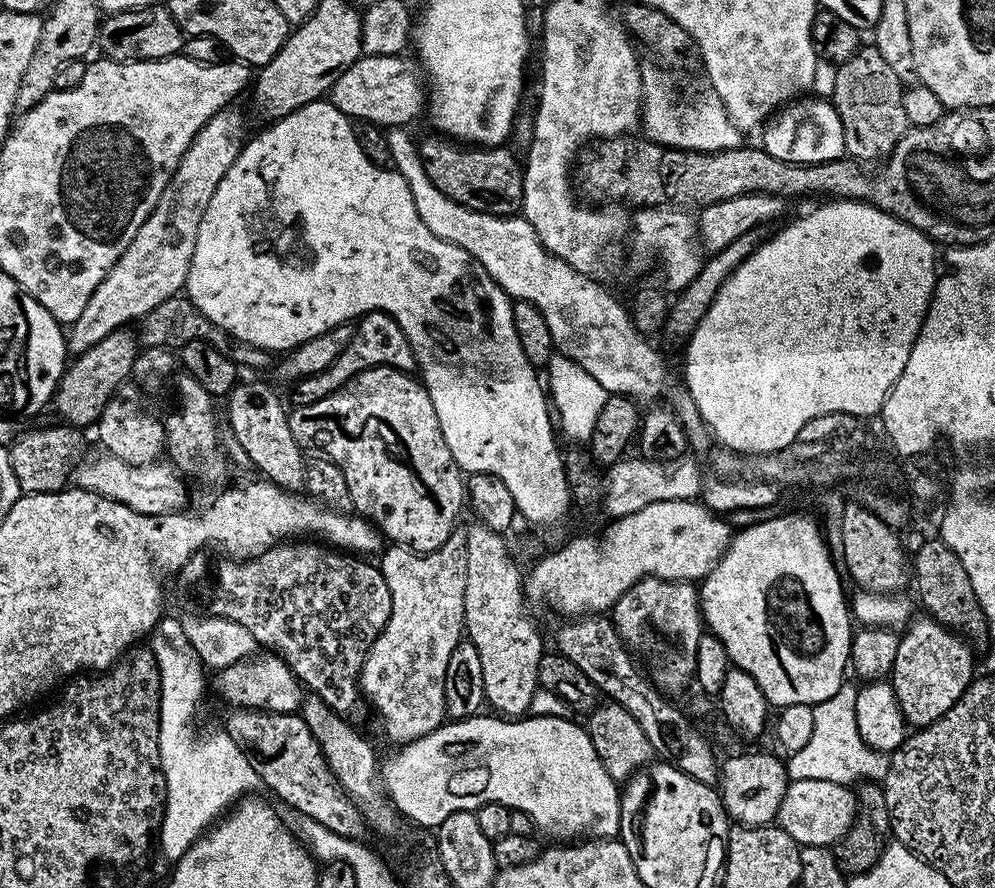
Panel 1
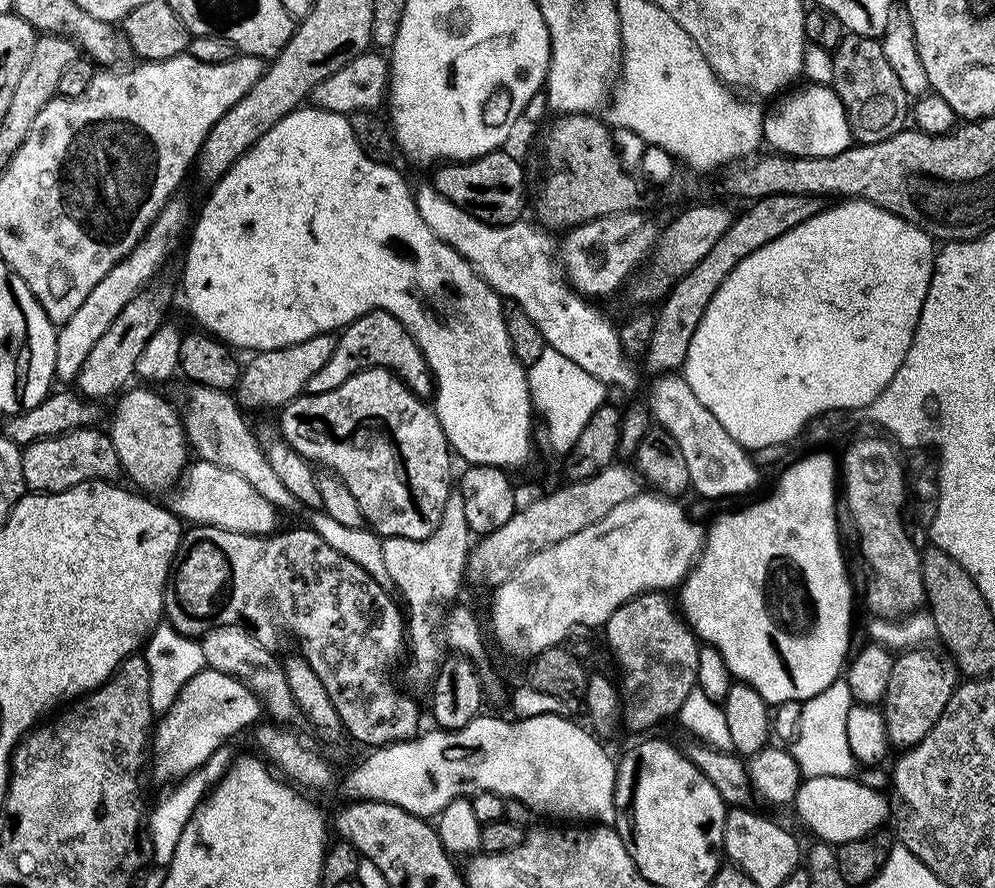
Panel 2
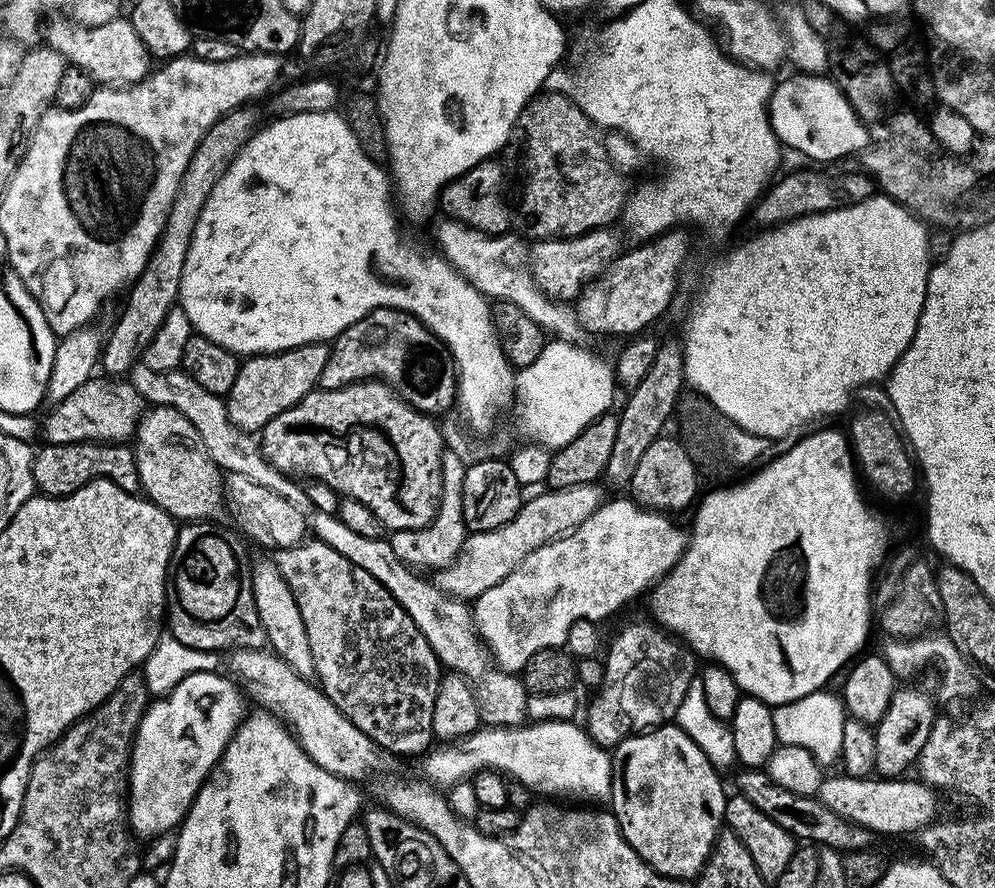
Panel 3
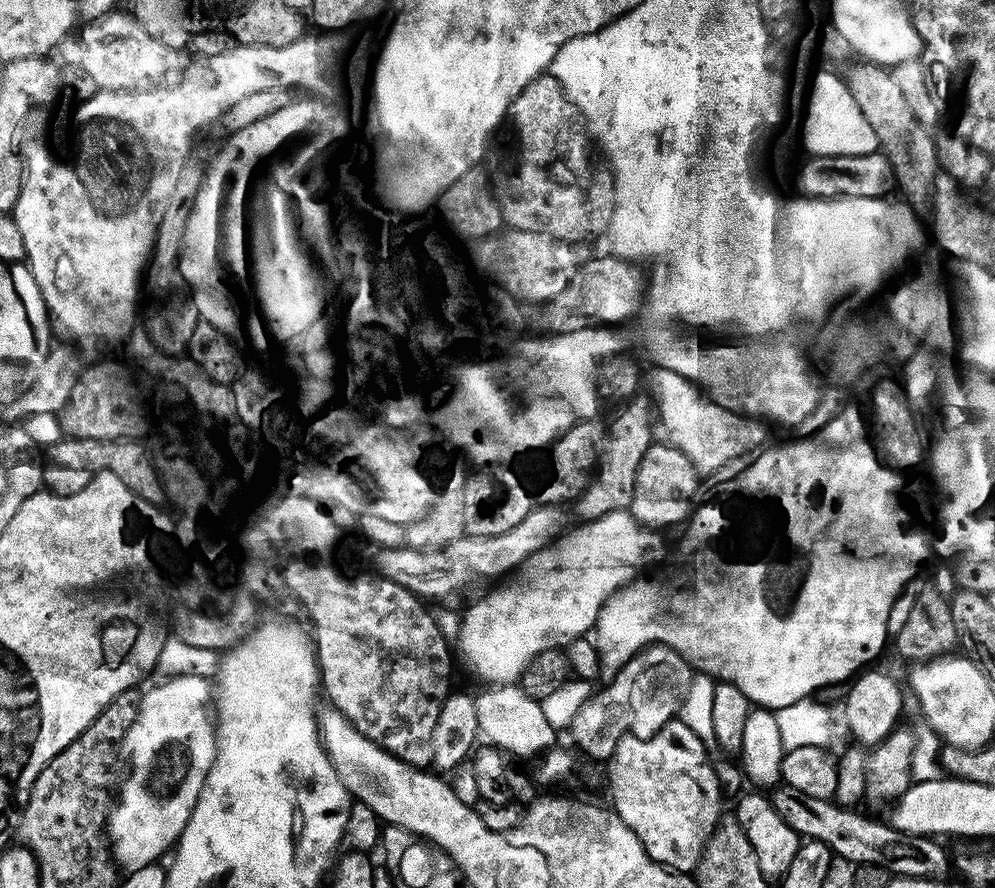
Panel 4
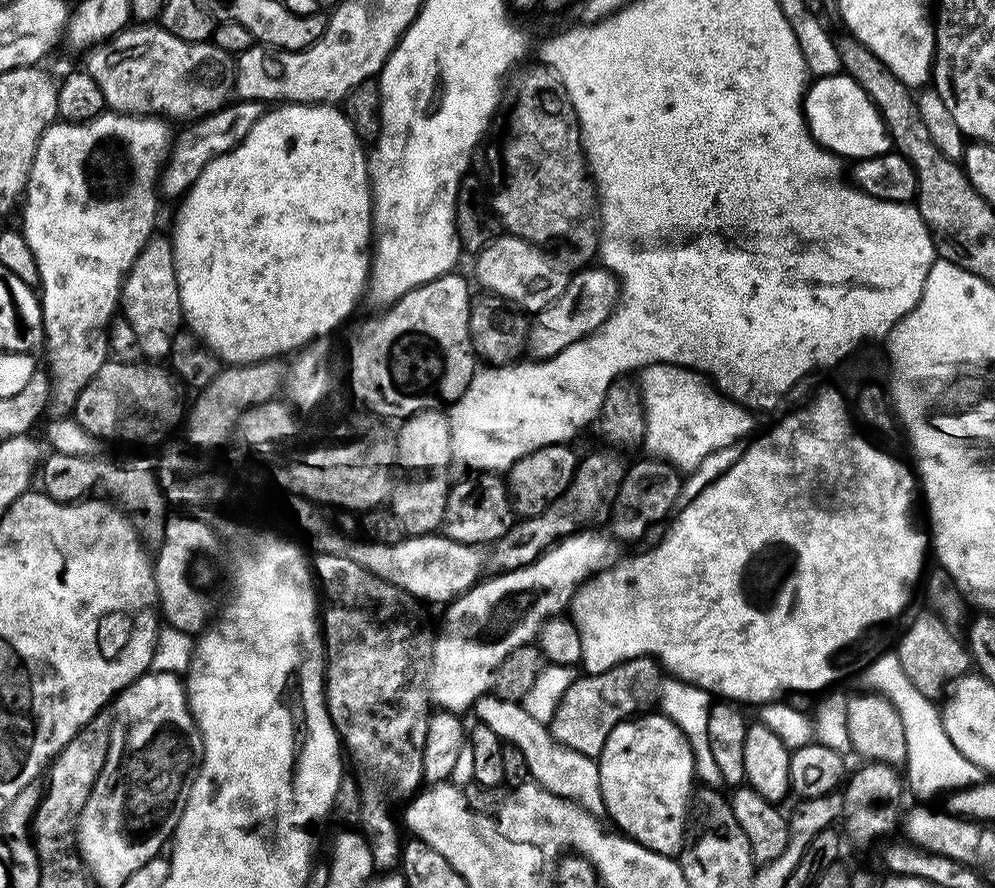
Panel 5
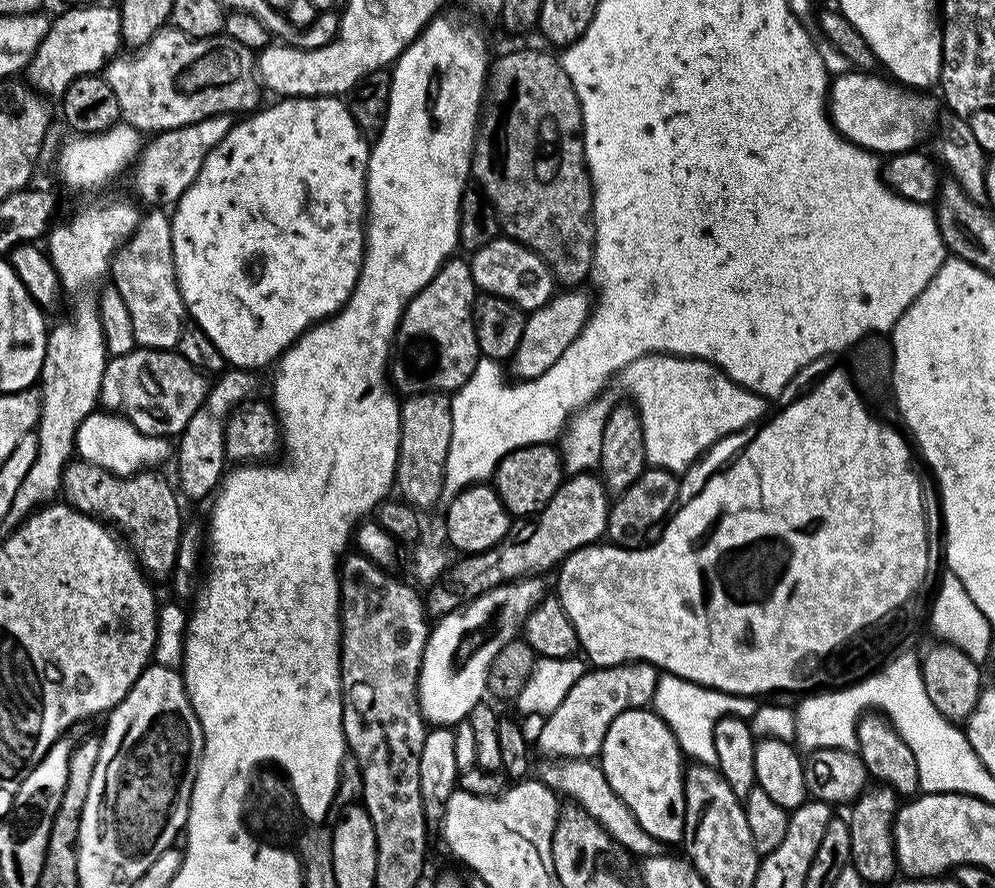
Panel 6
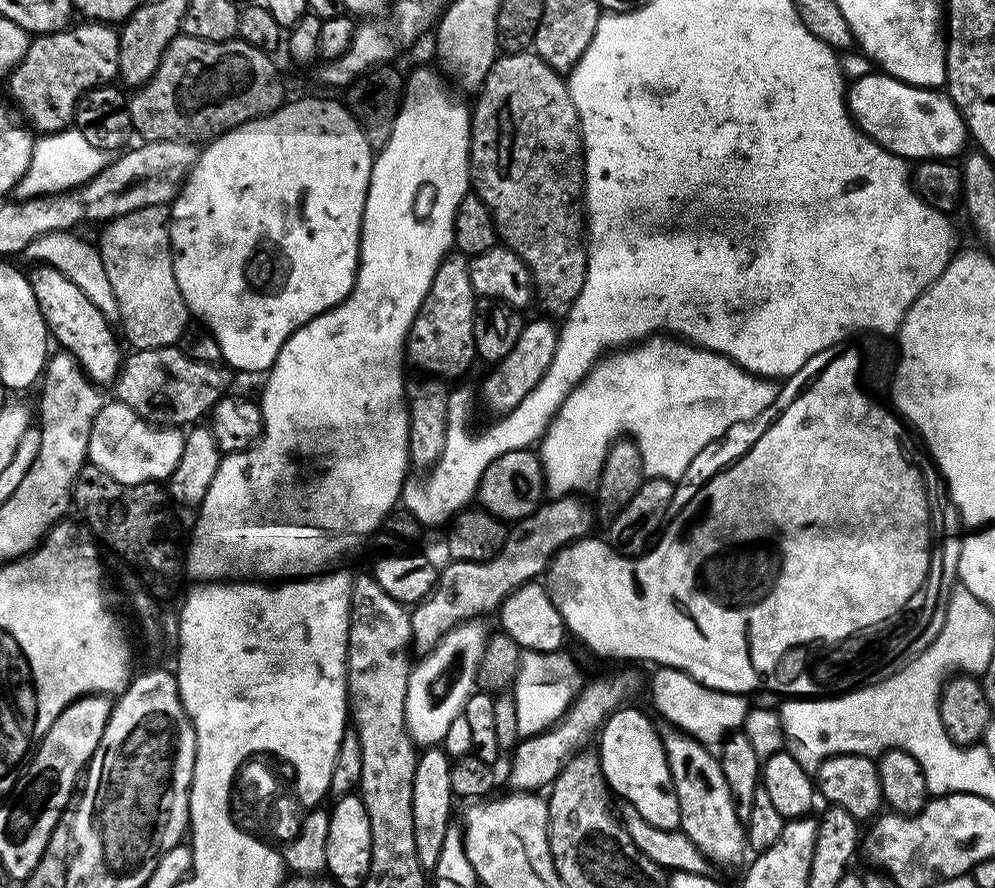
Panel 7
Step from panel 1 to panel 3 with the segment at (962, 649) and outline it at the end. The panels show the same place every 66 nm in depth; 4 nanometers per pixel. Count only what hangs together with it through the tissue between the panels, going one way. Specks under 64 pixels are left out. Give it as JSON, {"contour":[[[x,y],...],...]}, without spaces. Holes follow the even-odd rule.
{"contour":[[[897,687],[890,698],[890,706],[886,706],[886,714],[874,725],[876,733],[876,765],[875,771],[884,778],[900,778],[908,767],[915,765],[920,759],[922,746],[926,746],[926,738],[930,738],[930,730],[934,726],[938,709],[932,700],[920,688]]]}

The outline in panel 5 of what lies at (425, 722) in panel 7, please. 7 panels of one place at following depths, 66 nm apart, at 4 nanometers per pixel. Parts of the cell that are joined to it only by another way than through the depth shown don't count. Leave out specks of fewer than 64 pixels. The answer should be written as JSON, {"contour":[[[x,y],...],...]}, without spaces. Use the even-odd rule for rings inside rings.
{"contour":[[[592,530],[575,532],[574,535],[553,544],[538,559],[526,566],[489,575],[489,580],[481,579],[447,605],[444,633],[435,637],[432,662],[428,665],[428,694],[437,709],[457,714],[464,714],[467,708],[469,711],[493,687],[496,667],[516,648],[533,643],[545,620],[561,615],[571,605],[572,596],[583,581],[616,563],[617,541],[607,535],[595,536],[594,533]]]}

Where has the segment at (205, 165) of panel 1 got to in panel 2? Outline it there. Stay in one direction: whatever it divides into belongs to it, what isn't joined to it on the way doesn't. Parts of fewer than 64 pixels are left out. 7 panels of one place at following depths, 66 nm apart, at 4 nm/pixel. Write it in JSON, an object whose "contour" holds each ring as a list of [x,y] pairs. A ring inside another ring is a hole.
{"contour":[[[180,194],[173,195],[172,199],[166,202],[164,209],[153,218],[148,231],[136,243],[132,253],[119,260],[110,270],[110,274],[106,274],[106,278],[102,278],[102,282],[98,282],[98,286],[90,290],[86,302],[82,302],[82,306],[78,306],[74,314],[70,314],[66,323],[56,328],[55,379],[57,381],[75,381],[77,374],[82,370],[82,362],[86,362],[86,358],[90,355],[94,342],[98,342],[98,338],[102,338],[102,334],[110,330],[110,322],[114,322],[114,318],[122,314],[122,306],[126,306],[126,302],[134,299],[143,288],[149,287],[159,277],[156,275],[159,274],[160,267],[167,262],[172,248],[179,246],[180,239],[182,244],[189,228],[188,204]]]}

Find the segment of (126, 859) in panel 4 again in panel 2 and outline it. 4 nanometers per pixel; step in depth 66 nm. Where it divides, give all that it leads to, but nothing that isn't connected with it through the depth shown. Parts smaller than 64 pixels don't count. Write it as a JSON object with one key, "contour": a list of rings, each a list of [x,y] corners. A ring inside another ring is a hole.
{"contour":[[[210,667],[194,674],[177,696],[176,703],[159,717],[155,725],[150,748],[154,756],[156,752],[157,778],[185,778],[201,769],[219,748],[229,743],[227,740],[235,732],[251,729],[261,719],[260,712],[262,716],[260,697],[243,680]]]}

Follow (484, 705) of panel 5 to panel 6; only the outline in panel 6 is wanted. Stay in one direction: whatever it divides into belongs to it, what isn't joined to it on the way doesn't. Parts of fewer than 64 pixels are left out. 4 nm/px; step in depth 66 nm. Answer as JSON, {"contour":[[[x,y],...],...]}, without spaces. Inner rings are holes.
{"contour":[[[552,758],[545,764],[548,765],[538,772],[538,776],[544,781],[547,788],[555,790],[561,797],[569,796],[567,798],[569,801],[579,804],[629,854],[636,858],[661,855],[660,841],[652,838],[650,834],[646,834],[646,830],[642,830],[642,826],[638,826],[638,818],[634,818],[634,814],[628,809],[626,802],[622,802],[622,798],[618,798],[618,794],[614,794],[610,782],[606,782],[604,771],[600,769],[599,763],[592,760],[557,760]]]}

